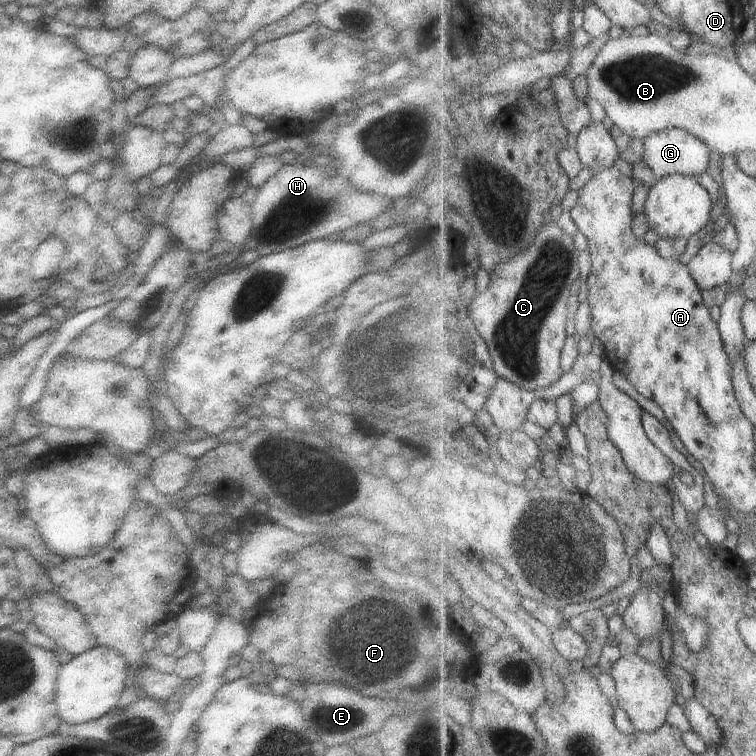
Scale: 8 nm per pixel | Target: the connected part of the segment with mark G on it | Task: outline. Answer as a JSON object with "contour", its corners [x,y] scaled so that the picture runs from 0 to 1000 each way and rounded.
{"contour":[[[889,169],[860,177],[852,187],[852,213],[866,234],[876,237],[892,230],[923,234],[937,228],[943,200],[940,194],[906,171]]]}

